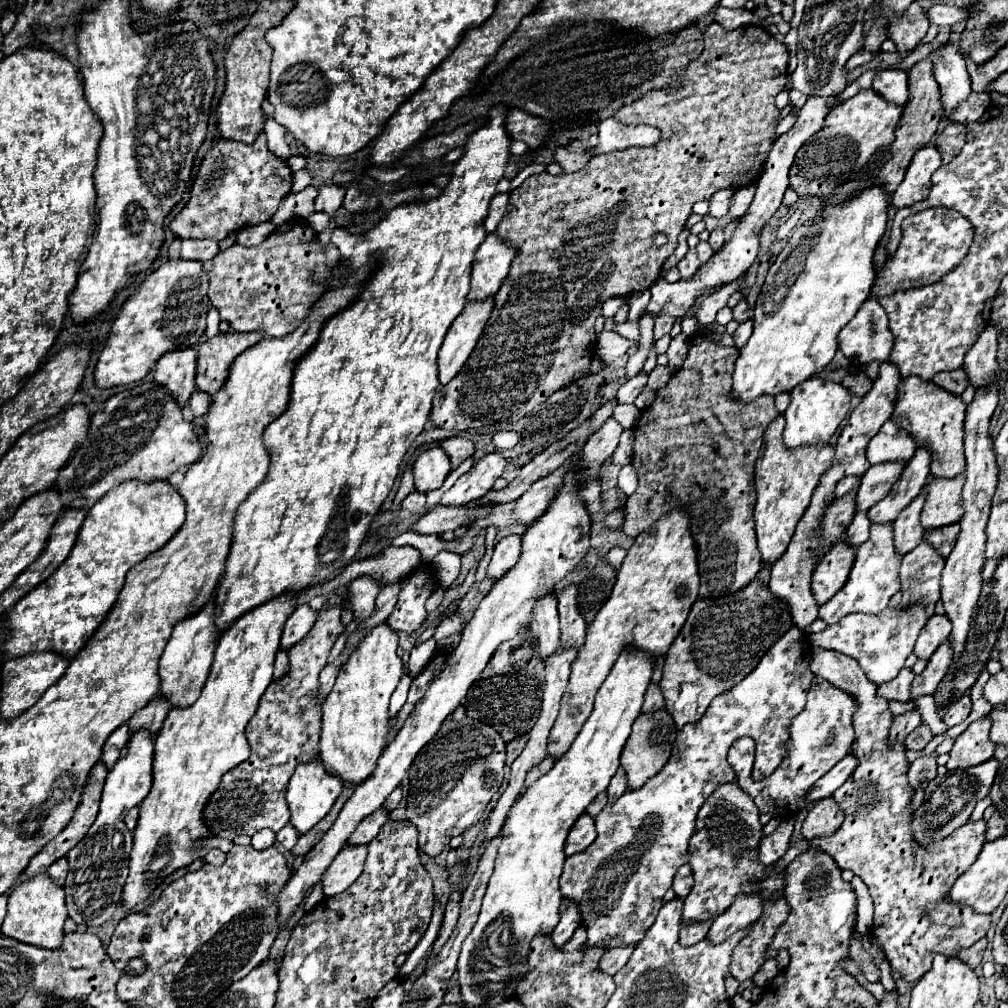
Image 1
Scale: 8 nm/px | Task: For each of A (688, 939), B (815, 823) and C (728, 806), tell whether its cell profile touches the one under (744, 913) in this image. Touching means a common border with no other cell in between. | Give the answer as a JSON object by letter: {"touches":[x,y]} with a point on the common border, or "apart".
{"A":{"touches":[708,929]},"B":"apart","C":{"touches":[735,899]}}

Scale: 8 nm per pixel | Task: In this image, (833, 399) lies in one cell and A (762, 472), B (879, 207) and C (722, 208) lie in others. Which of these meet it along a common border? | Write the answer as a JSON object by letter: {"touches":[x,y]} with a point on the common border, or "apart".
{"A":{"touches":[796,446]},"B":{"touches":[801,381]},"C":"apart"}

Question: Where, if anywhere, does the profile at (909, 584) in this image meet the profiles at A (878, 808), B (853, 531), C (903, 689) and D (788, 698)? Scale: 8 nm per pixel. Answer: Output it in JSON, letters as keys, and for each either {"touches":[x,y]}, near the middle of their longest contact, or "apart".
{"A":{"touches":[852,659]},"B":"apart","C":{"touches":[891,679]},"D":{"touches":[809,640]}}

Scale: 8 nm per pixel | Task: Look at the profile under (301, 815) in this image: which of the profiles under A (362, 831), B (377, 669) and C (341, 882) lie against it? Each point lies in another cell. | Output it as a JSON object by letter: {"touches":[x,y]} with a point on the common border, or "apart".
{"A":"apart","B":{"touches":[331,772]},"C":"apart"}

